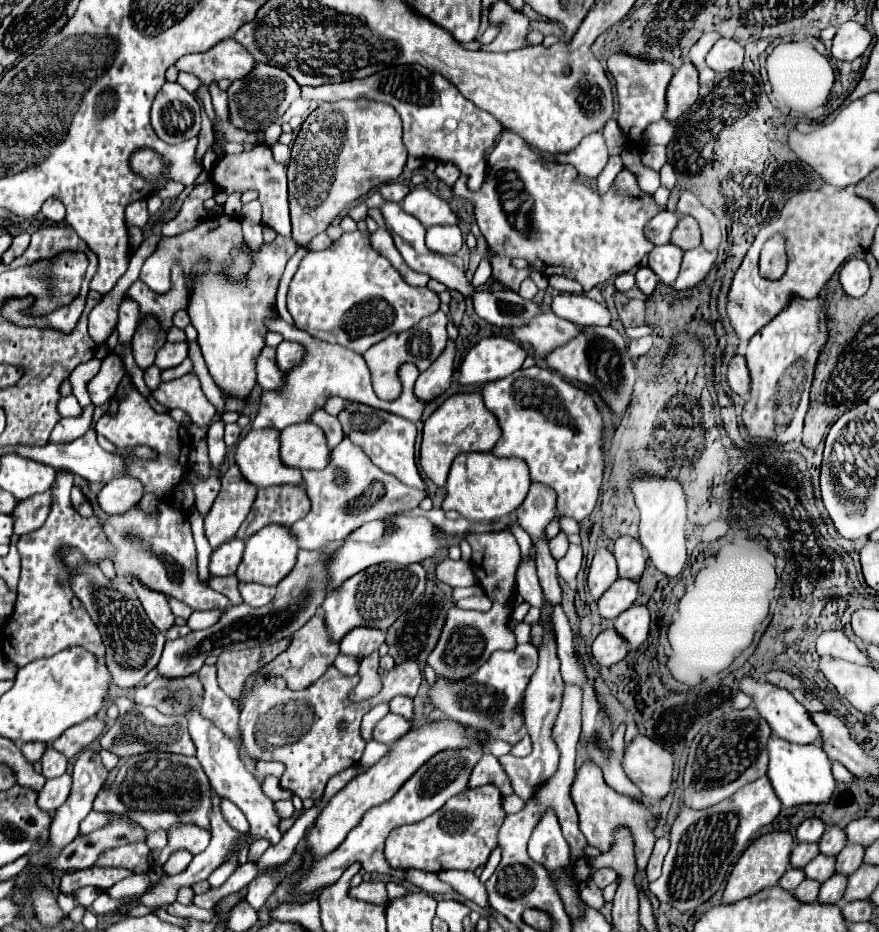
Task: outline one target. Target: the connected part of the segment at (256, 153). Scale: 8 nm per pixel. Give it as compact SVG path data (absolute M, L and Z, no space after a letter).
M265 143L257 144L249 152L239 154L225 154L211 170L211 180L219 190L225 194L233 192L247 192L257 190L259 202L263 206L263 224L271 226L277 234L289 236L291 234L291 220L289 220L289 202L287 202L287 176L285 166L277 164L271 156L271 150Z

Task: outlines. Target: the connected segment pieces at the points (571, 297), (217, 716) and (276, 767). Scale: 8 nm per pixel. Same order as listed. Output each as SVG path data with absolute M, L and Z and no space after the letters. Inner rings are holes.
M559 294L553 298L551 310L555 316L579 326L609 326L611 322L609 310L585 294Z
M207 664L199 672L201 682L205 686L205 696L203 696L203 702L201 702L201 716L211 720L229 738L237 738L239 710L233 706L233 700L217 686L215 672L217 672L217 668L207 666Z
M257 762L253 768L253 776L261 782L261 776L277 776L281 778L283 774L283 764L279 762Z

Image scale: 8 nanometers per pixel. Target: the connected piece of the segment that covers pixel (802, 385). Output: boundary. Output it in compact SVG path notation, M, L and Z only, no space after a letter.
M789 300L789 308L777 314L747 344L747 366L751 372L751 400L743 408L743 422L753 438L771 438L779 444L799 440L803 418L809 408L809 390L821 348L829 340L829 328L823 318L825 300Z

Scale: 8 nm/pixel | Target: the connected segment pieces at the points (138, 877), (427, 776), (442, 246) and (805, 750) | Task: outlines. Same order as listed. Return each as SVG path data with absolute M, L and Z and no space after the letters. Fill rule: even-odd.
M133 874L121 882L117 882L113 888L105 890L105 894L109 894L113 900L123 900L129 896L139 896L147 890L149 886L149 876L147 874Z
M447 750L447 752L441 752L437 756L433 756L425 766L421 766L407 782L405 786L385 804L379 804L377 808L371 808L361 824L357 824L357 828L353 828L349 832L349 836L345 838L345 842L341 844L341 848L333 850L329 856L325 858L319 858L313 866L313 870L303 878L299 890L303 892L309 892L313 894L317 888L325 888L333 882L339 880L339 876L343 874L343 870L347 866L351 866L353 862L361 862L361 867L367 873L385 873L393 874L397 878L403 878L403 870L391 870L389 864L385 862L385 856L383 856L383 844L385 844L385 838L389 836L389 832L395 828L395 826L403 826L403 824L413 824L413 822L419 822L427 816L431 816L433 812L437 812L451 796L457 796L461 792L467 790L467 782L469 782L469 776L471 776L471 768L479 762L481 758L481 750Z
M431 226L425 234L425 242L431 248L431 252L437 254L457 254L463 246L463 234L459 226Z
M769 738L767 744L769 752L769 768L767 778L771 780L771 786L781 800L783 806L797 806L797 804L809 804L809 802L829 802L835 790L835 778L831 774L831 762L823 748L815 744L793 744L781 738Z

